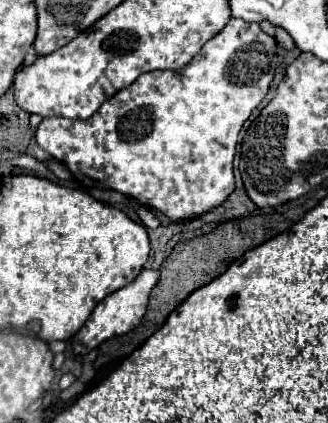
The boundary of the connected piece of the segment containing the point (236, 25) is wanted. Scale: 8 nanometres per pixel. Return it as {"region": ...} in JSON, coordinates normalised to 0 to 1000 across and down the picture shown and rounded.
{"region":[[[704,43],[692,52],[692,61],[662,80],[649,85],[637,99],[619,104],[613,123],[552,165],[485,165],[485,170],[448,170],[448,175],[430,175],[430,184],[418,184],[399,203],[387,203],[381,213],[363,213],[345,232],[332,232],[302,260],[296,270],[284,270],[271,284],[198,284],[198,279],[137,279],[119,303],[113,303],[113,340],[143,355],[162,374],[186,378],[204,388],[204,397],[223,407],[235,397],[253,397],[253,392],[284,392],[296,402],[308,402],[308,416],[302,416],[302,430],[357,449],[357,454],[375,454],[375,459],[393,459],[393,463],[412,463],[424,468],[430,478],[454,478],[466,492],[491,496],[503,511],[515,515],[601,515],[613,511],[619,501],[643,496],[649,487],[668,487],[674,478],[686,478],[686,468],[710,454],[716,444],[716,426],[710,426],[710,369],[716,369],[716,340],[723,340],[723,322],[729,322],[729,307],[741,298],[741,288],[759,279],[759,270],[796,246],[796,236],[808,232],[808,222],[820,217],[820,203],[826,203],[826,189],[838,180],[838,161],[845,161],[845,99],[832,85],[808,80],[790,57],[765,57],[765,52],[747,52],[735,43]]]}

